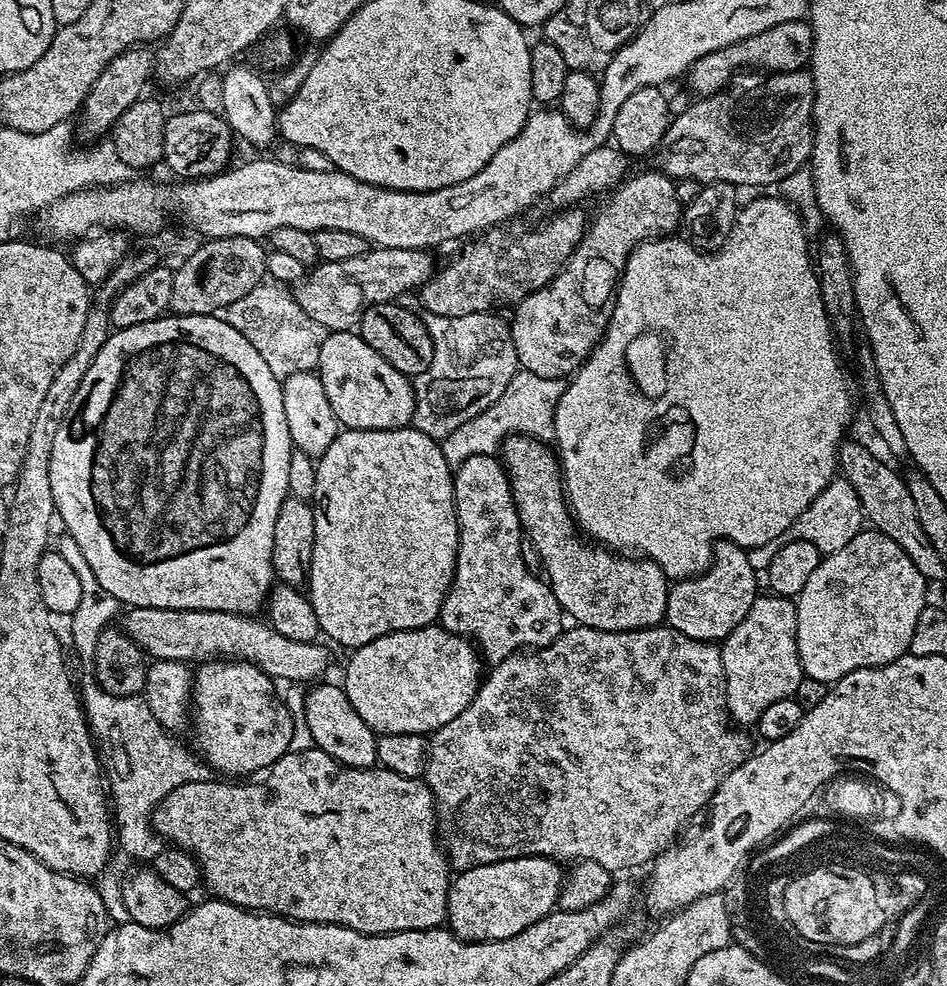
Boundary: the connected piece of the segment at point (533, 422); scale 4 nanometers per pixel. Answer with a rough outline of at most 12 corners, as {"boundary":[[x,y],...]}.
{"boundary":[[523,370],[439,441],[455,466],[512,435],[551,441],[561,378]]}

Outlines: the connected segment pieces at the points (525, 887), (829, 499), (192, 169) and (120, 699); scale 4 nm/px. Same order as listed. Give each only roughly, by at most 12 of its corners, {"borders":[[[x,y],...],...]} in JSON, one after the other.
{"borders":[[[548,856],[463,869],[447,927],[474,942],[552,913],[565,869]],[[833,478],[774,542],[747,549],[767,573],[791,540],[837,552],[858,535],[864,511],[854,486]],[[180,112],[164,122],[163,163],[202,180],[229,167],[223,115]],[[143,695],[84,696],[106,764],[114,840],[133,861],[166,847],[152,812],[213,779]]]}

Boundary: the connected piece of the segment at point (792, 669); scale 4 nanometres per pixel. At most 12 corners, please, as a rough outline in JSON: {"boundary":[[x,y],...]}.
{"boundary":[[757,595],[720,644],[728,715],[756,725],[805,678],[795,603]]}

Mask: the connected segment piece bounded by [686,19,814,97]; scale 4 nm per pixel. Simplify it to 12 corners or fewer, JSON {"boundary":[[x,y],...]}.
{"boundary":[[807,19],[782,22],[714,50],[686,73],[697,97],[725,91],[741,70],[809,67]]}

